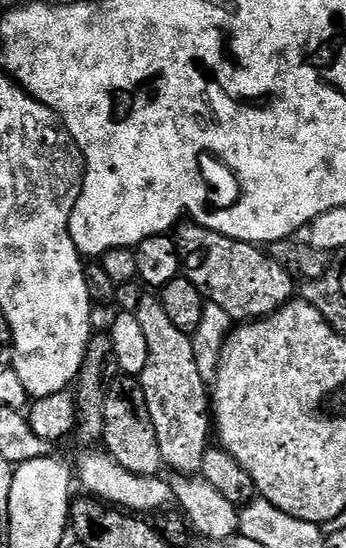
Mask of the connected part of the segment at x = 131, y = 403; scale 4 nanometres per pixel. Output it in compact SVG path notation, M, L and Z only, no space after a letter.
M120 375L107 386L103 448L126 471L143 477L155 477L164 460L158 451L158 435L146 407L146 395L135 376Z

